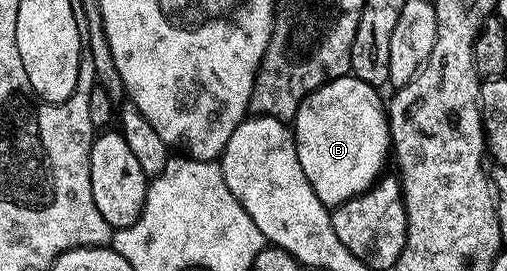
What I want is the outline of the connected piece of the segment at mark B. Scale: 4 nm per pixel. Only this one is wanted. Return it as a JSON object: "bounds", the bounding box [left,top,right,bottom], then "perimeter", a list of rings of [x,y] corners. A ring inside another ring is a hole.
{"bounds":[292,73,392,209],"perimeter":[[[352,73],[341,75],[338,79],[334,79],[330,83],[325,83],[323,87],[317,87],[313,93],[306,96],[302,100],[302,104],[298,106],[298,111],[292,120],[292,130],[294,133],[294,144],[296,145],[296,157],[300,157],[300,169],[304,169],[304,177],[308,177],[308,185],[312,185],[312,189],[316,189],[316,197],[320,197],[320,201],[325,207],[331,209],[339,207],[341,203],[346,203],[349,199],[355,199],[357,195],[362,194],[367,187],[371,186],[383,174],[382,166],[386,163],[386,155],[391,154],[392,144],[390,141],[390,120],[388,118],[387,108],[384,106],[384,99],[380,96],[379,88],[368,85],[364,81],[360,81]]]}

